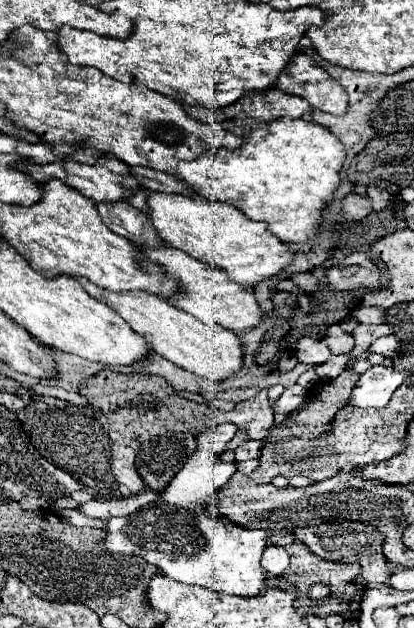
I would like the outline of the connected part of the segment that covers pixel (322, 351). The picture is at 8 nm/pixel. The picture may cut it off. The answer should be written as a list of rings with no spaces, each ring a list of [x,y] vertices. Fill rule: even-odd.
[[[300,339],[296,345],[296,355],[300,363],[326,363],[330,359],[330,349],[322,343],[322,341],[314,341],[314,339]]]

